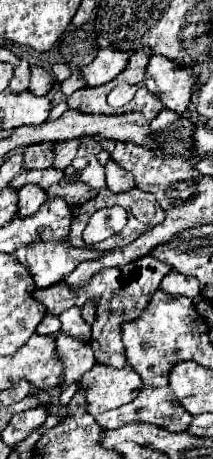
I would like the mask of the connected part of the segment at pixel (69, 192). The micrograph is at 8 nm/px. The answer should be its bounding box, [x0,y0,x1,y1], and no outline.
[47,167,97,209]

